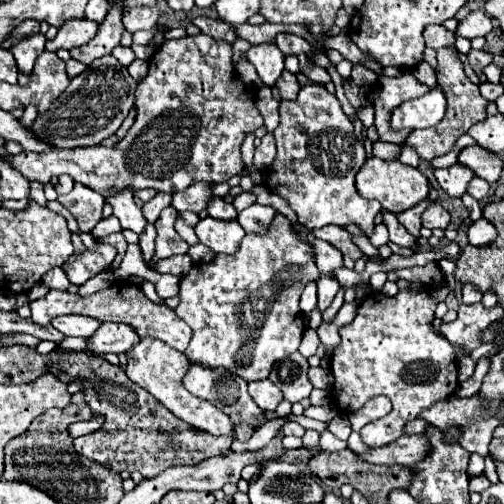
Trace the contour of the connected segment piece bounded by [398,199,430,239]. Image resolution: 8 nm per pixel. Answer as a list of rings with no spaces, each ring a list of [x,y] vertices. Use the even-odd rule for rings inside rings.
[[[426,199],[426,201],[422,201],[422,203],[418,203],[416,207],[410,207],[410,209],[406,209],[406,211],[402,211],[402,213],[398,213],[398,221],[406,227],[406,231],[410,233],[410,235],[414,235],[416,239],[420,237],[420,229],[422,229],[422,225],[420,225],[420,217],[422,217],[422,213],[424,213],[424,209],[430,205],[430,201]]]

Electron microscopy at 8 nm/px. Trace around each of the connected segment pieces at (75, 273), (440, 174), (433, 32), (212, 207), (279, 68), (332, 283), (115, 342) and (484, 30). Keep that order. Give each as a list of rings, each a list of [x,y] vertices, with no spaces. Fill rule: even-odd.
[[[98,243],[96,249],[86,249],[84,253],[76,253],[68,259],[68,263],[62,265],[68,281],[72,285],[84,285],[88,279],[92,279],[94,275],[98,275],[100,271],[108,269],[110,263],[116,257],[116,247],[106,245],[106,243]]]
[[[458,163],[458,165],[446,167],[446,169],[436,169],[434,175],[444,193],[448,193],[450,197],[462,197],[466,193],[470,179],[474,177],[474,171],[470,167],[464,167]]]
[[[432,25],[432,27],[424,29],[424,41],[426,41],[426,47],[430,47],[430,49],[452,47],[454,45],[454,33],[448,31],[444,25]]]
[[[216,197],[208,203],[208,215],[214,219],[222,219],[222,221],[232,221],[236,219],[238,211],[232,207],[232,203],[226,203],[224,199]]]
[[[274,43],[254,45],[248,51],[248,61],[256,67],[258,77],[264,85],[272,87],[284,71],[284,53]]]
[[[322,275],[316,283],[318,283],[318,309],[324,311],[324,309],[330,307],[330,303],[334,301],[334,297],[336,297],[340,285],[338,285],[336,279],[324,277],[324,275]]]
[[[102,323],[92,337],[88,337],[86,351],[102,355],[102,353],[126,353],[130,351],[140,337],[130,325],[124,323]]]
[[[472,11],[464,21],[460,21],[456,35],[474,39],[474,37],[484,37],[494,29],[492,17],[488,17],[484,11]]]

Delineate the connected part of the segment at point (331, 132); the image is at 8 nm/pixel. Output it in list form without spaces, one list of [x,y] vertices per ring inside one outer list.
[[[304,85],[294,101],[282,101],[280,125],[274,137],[278,153],[272,165],[264,169],[264,183],[270,193],[288,201],[298,215],[298,223],[306,229],[356,223],[366,235],[372,235],[374,217],[382,207],[372,199],[360,197],[356,191],[354,177],[366,161],[366,151],[354,135],[352,121],[344,115],[340,101],[322,85]]]

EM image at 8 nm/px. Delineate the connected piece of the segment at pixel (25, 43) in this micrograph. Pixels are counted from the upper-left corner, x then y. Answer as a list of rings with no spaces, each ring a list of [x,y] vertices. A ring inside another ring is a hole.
[[[32,35],[28,39],[20,39],[18,45],[14,45],[10,49],[14,53],[14,59],[18,63],[20,73],[24,73],[24,75],[32,73],[32,67],[36,63],[38,55],[44,51],[44,45],[46,45],[46,37],[44,35]]]

